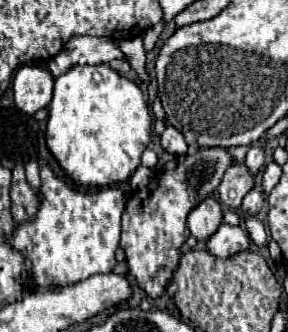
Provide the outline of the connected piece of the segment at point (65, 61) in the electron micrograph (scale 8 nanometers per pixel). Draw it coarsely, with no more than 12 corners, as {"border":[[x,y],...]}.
{"border":[[76,36],[48,60],[54,76],[74,64],[126,60],[112,38]]}

